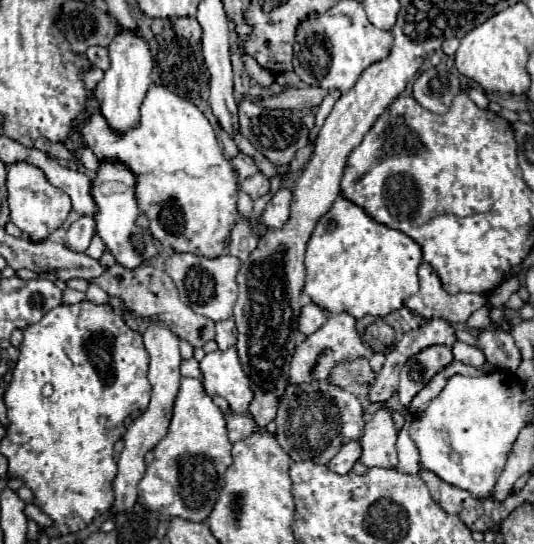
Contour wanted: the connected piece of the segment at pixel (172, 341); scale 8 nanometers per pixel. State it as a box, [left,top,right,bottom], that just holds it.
[112,321,180,513]

